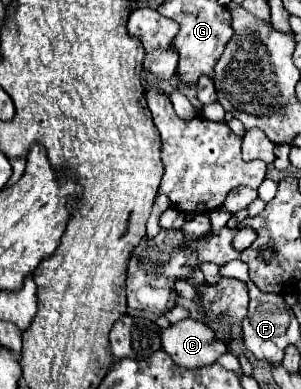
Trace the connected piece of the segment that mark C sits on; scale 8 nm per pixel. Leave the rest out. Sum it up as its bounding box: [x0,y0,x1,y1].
[162,319,228,369]

